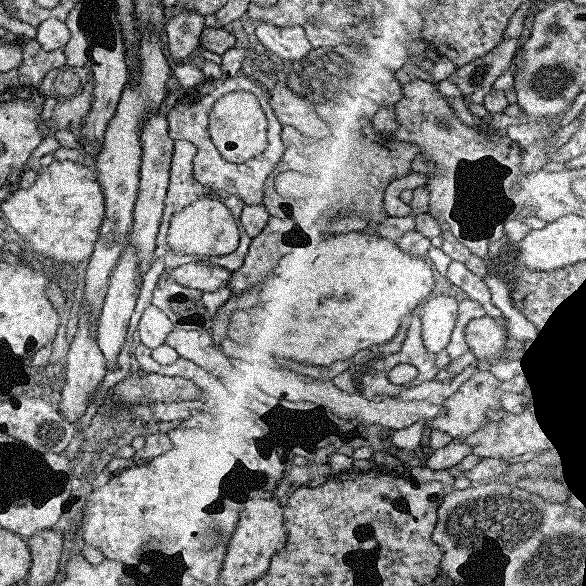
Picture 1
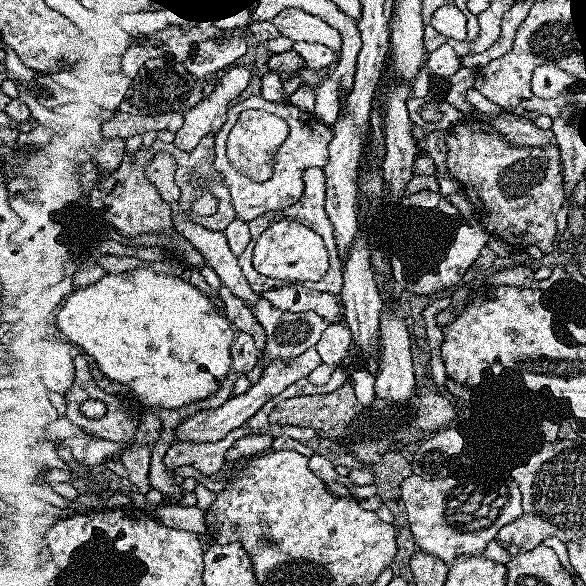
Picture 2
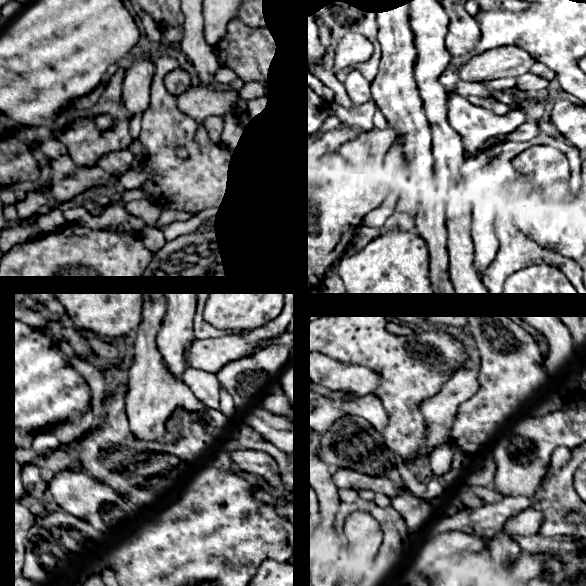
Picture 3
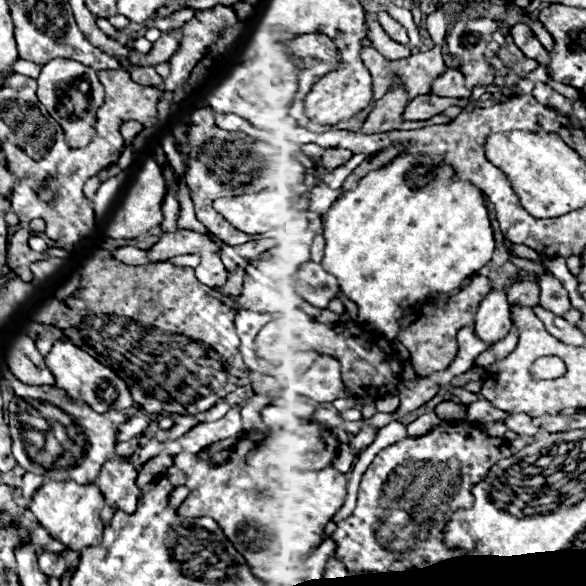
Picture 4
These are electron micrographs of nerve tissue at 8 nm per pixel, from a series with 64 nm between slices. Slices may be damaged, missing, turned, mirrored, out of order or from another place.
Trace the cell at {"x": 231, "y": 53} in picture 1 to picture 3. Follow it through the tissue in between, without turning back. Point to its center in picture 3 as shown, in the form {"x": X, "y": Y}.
{"x": 526, "y": 132}

